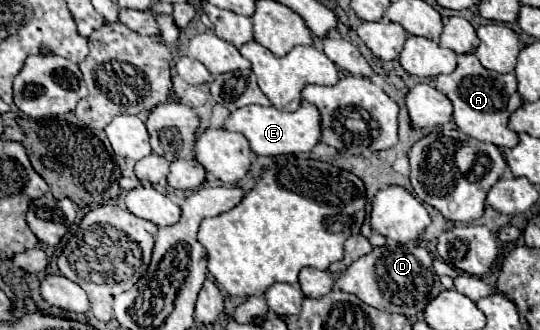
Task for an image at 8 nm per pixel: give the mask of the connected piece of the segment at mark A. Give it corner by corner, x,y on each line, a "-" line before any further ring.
462,54
458,56
456,70
446,76
436,76
434,86
452,102
454,106
452,118
466,136
494,144
500,150
514,148
518,144
518,134
508,130
506,126
508,116
522,106
522,98
516,90
514,74
488,72
486,68
482,68
482,64
474,54

